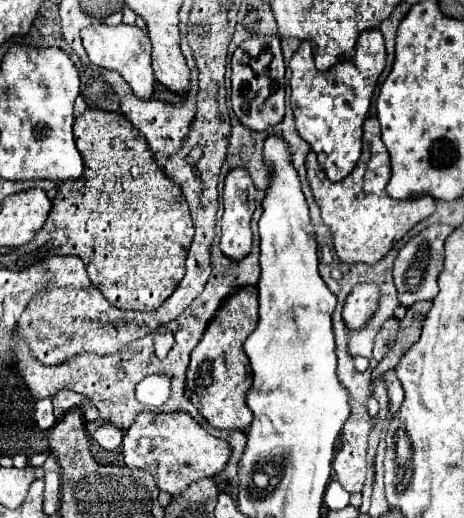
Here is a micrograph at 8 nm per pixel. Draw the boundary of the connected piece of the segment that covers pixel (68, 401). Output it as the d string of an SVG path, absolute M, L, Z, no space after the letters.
M62 389L52 401L54 401L54 415L56 419L62 419L66 415L66 411L70 411L72 407L80 405L82 403L82 395L74 393L74 391L68 391L68 389Z

